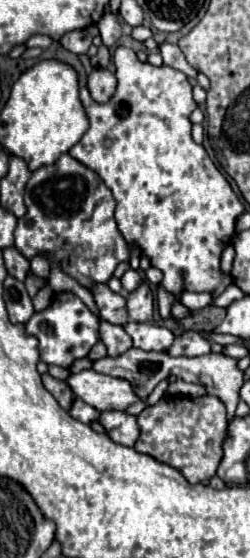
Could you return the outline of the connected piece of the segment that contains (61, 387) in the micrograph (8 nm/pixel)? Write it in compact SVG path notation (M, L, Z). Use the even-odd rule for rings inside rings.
M43 374L43 386L55 396L55 400L57 400L65 410L69 410L69 406L73 406L75 394L73 394L73 390L69 390L69 384L67 384L67 382L61 382L61 380L51 378L49 374Z

